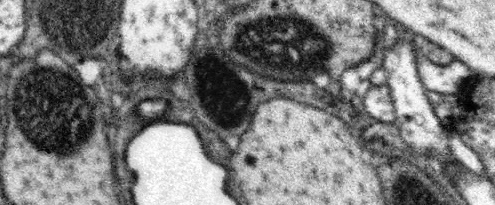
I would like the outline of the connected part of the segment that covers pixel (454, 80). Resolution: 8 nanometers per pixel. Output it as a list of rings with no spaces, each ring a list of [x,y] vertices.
[[[420,56],[417,61],[418,75],[430,92],[456,94],[464,90],[466,80],[472,70],[464,62],[455,60],[448,65],[438,65]]]

